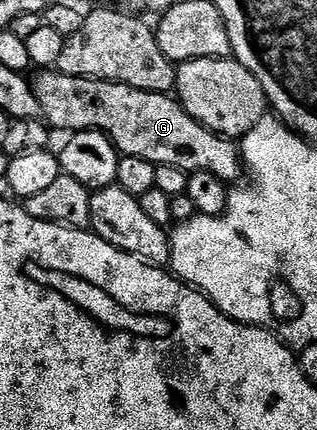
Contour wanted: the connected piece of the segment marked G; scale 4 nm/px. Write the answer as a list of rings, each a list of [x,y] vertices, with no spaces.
[[[42,70],[37,73],[38,77],[33,77],[32,87],[36,98],[40,102],[42,107],[42,116],[44,117],[45,123],[49,125],[51,129],[66,132],[65,134],[73,134],[76,132],[102,132],[107,136],[115,148],[118,149],[122,156],[131,156],[132,158],[144,158],[148,162],[152,162],[157,167],[163,168],[164,166],[172,166],[176,170],[185,172],[187,174],[192,172],[211,172],[216,174],[216,178],[220,178],[223,182],[231,182],[238,175],[243,175],[244,165],[242,163],[242,153],[239,145],[235,143],[233,139],[220,136],[217,132],[208,130],[200,122],[196,122],[196,118],[192,118],[192,114],[188,114],[182,109],[181,103],[173,95],[165,92],[149,92],[148,90],[136,90],[132,86],[124,86],[123,84],[117,84],[111,80],[93,80],[92,78],[80,78],[79,76],[69,76],[63,72],[57,70]]]

